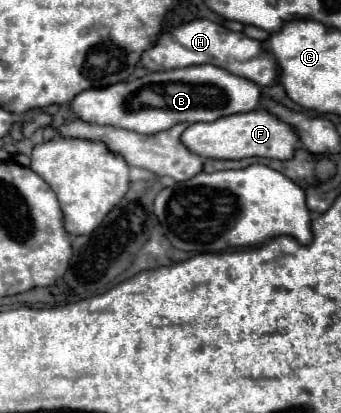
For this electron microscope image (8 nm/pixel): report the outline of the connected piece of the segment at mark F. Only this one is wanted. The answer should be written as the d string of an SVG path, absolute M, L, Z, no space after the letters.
M256 109L216 119L216 123L188 125L188 129L182 135L182 141L192 153L198 153L204 159L244 159L244 157L292 159L300 137L290 123L284 123L268 109Z

